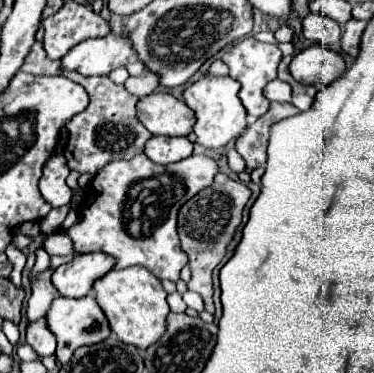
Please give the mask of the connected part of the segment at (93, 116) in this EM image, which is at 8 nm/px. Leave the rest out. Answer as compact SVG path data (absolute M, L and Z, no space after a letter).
M63 72L67 78L81 84L89 94L89 106L75 114L69 124L69 140L65 148L65 158L69 170L77 170L79 174L97 174L111 160L131 160L133 156L143 152L145 142L151 138L151 132L139 124L135 116L137 96L129 94L123 86L113 84L107 76L81 76L75 72Z

